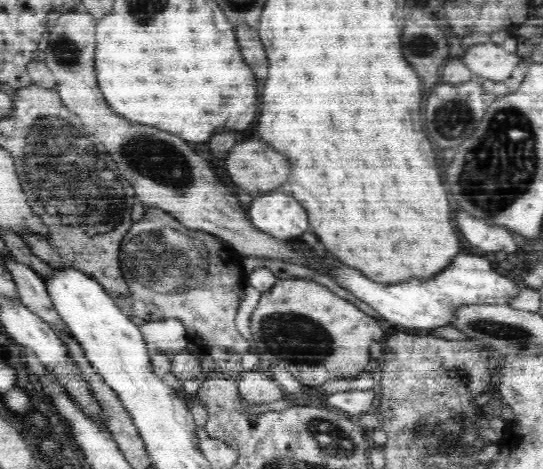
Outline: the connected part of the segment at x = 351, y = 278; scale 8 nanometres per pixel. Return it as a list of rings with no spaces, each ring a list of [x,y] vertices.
[[[315,249],[323,256],[325,264],[330,267],[328,275],[334,279],[334,282],[348,290],[352,296],[358,300],[366,302],[381,320],[392,326],[403,326],[403,328],[426,328],[433,329],[438,326],[451,325],[453,312],[462,305],[471,304],[501,304],[508,306],[520,292],[518,284],[514,278],[506,278],[494,272],[492,264],[482,258],[482,255],[471,254],[466,251],[463,255],[457,256],[457,259],[450,267],[440,272],[436,278],[428,282],[419,282],[419,280],[410,280],[404,283],[380,284],[370,280],[368,277],[356,272],[354,268],[338,262],[338,258],[325,250]]]

